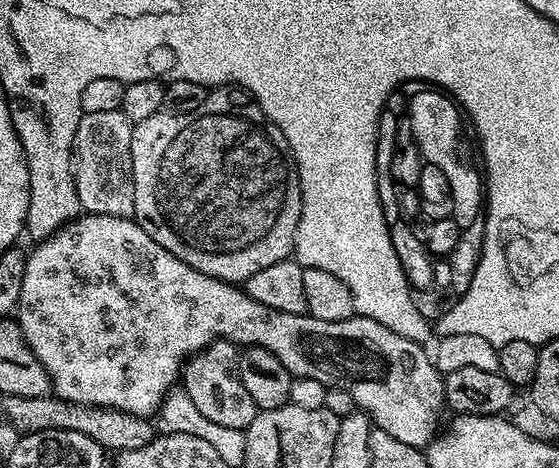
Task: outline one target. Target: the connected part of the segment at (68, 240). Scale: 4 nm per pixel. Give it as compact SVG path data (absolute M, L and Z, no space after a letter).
M83 213L78 219L72 219L71 222L66 223L61 230L53 232L48 239L38 240L34 246L35 248L30 248L27 256L25 285L21 285L17 322L19 328L23 330L27 345L33 349L37 361L41 361L41 365L49 373L54 394L60 399L81 405L112 407L134 415L154 416L163 403L163 396L180 382L183 365L188 358L215 342L216 339L229 339L236 345L254 345L269 349L269 353L273 353L277 357L277 361L281 361L281 365L285 365L285 369L289 369L292 377L313 377L313 381L321 381L327 388L336 387L353 393L356 408L370 417L372 424L378 430L389 433L389 437L397 437L397 441L402 441L405 445L413 445L423 449L436 435L440 434L439 418L442 417L443 411L445 412L444 376L435 368L434 358L429 354L428 348L426 351L426 346L423 343L409 341L409 337L401 337L401 333L393 333L393 329L389 329L377 321L362 317L346 319L345 321L321 321L306 313L298 315L297 313L281 313L277 309L269 309L265 305L261 305L261 301L253 301L253 297L249 297L246 290L240 289L236 284L209 277L197 269L185 265L185 261L173 257L173 253L161 249L161 245L157 245L157 241L153 241L153 237L149 237L149 233L145 233L145 229L141 229L141 225L136 223L134 218L126 219L125 217Z

